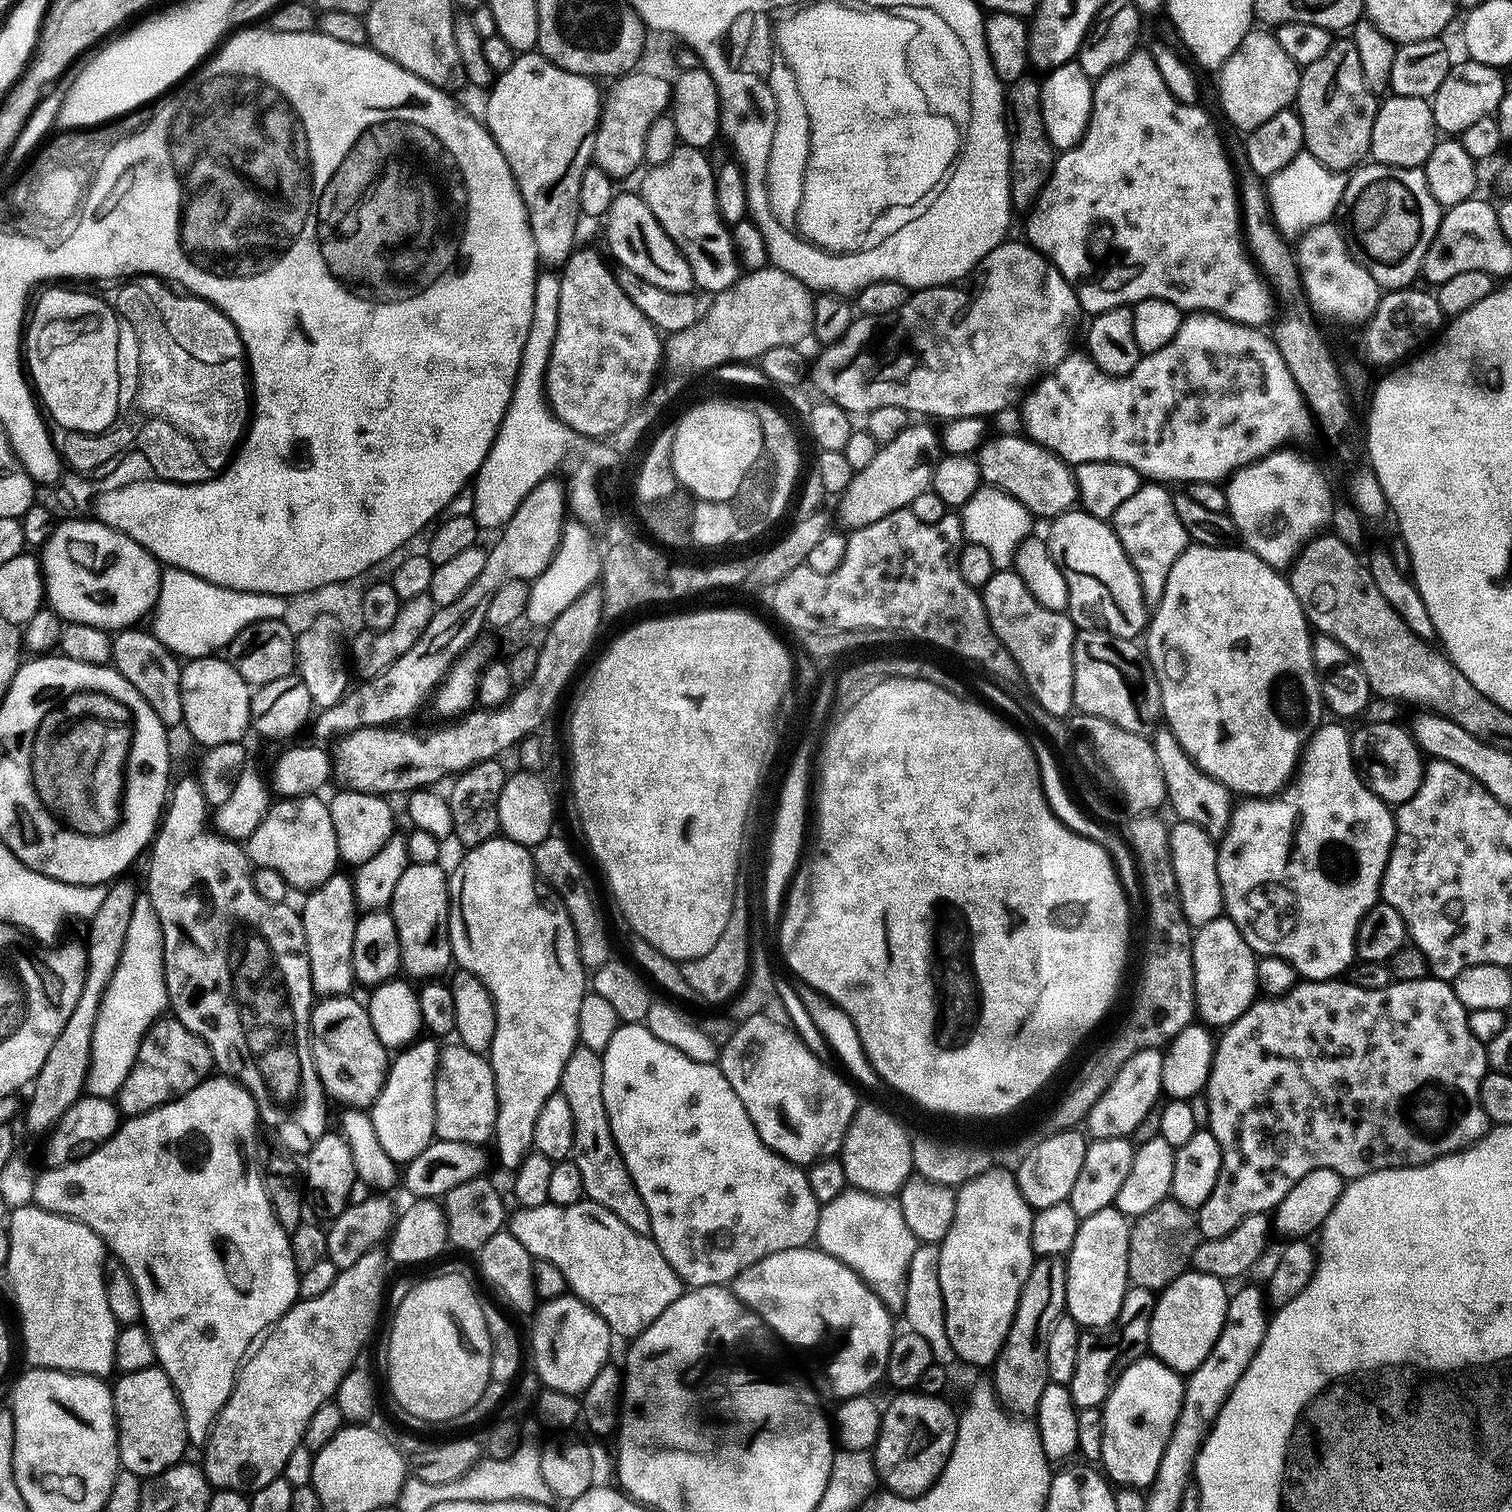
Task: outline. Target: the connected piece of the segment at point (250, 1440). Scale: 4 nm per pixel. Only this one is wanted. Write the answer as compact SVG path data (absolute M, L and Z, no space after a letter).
M377 1246L371 1252L362 1254L354 1266L339 1269L334 1286L330 1286L326 1294L318 1294L318 1298L309 1300L297 1299L241 1364L230 1398L216 1417L203 1449L204 1477L213 1489L229 1488L251 1494L266 1486L266 1482L274 1482L274 1478L283 1476L286 1458L301 1447L306 1426L310 1426L310 1418L314 1418L314 1410L335 1397L342 1378L357 1363L356 1355L363 1350L368 1335L376 1328L380 1303L384 1300L384 1264L385 1249Z

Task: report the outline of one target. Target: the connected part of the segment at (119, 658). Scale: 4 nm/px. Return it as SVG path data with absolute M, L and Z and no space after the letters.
M140 626L119 629L112 636L112 659L110 664L111 667L122 674L122 678L126 678L126 682L130 682L130 686L134 686L134 690L138 690L138 694L142 694L142 698L146 698L146 702L150 702L150 710L154 710L154 714L158 714L162 723L166 726L173 726L172 724L183 725L184 711L182 710L182 690L180 689L182 664L174 653L156 637L155 631L143 632Z

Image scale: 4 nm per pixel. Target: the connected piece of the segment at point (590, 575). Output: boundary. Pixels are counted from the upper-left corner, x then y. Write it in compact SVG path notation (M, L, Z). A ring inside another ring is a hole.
M561 535L560 544L556 547L556 552L552 555L552 561L542 570L540 576L531 581L528 590L528 608L526 620L532 624L547 626L581 596L587 588L593 587L600 579L600 569L602 567L602 556L592 545L592 540L588 536L568 536Z

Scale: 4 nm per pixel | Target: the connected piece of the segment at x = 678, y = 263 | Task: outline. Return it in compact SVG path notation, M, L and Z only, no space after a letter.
M621 191L608 207L608 248L612 251L611 259L617 260L620 268L638 274L646 282L654 286L662 286L662 290L675 292L691 292L694 288L694 274L686 262L686 258L678 250L675 242L668 237L666 230L650 214L650 206L646 206L643 195Z

